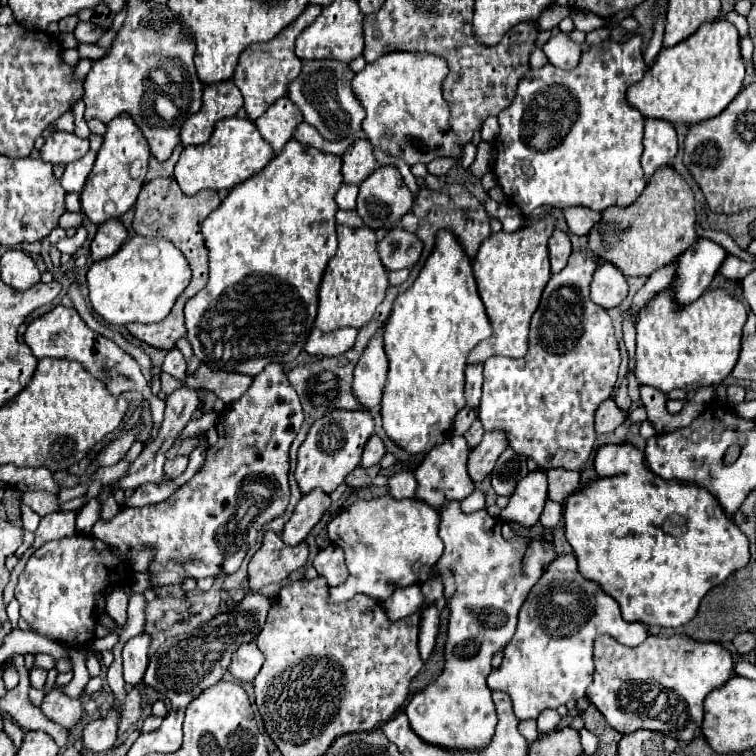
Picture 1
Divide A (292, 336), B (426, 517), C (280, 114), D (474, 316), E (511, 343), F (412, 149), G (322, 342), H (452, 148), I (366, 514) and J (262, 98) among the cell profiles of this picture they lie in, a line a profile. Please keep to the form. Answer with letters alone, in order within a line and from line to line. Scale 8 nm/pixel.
A
B I
C
D
E
F H
G
J

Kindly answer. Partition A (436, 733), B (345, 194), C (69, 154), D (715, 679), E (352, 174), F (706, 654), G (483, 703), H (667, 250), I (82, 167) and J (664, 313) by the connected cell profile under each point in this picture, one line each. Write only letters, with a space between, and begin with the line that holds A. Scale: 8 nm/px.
A G
B
C
D F
E
H
I
J

